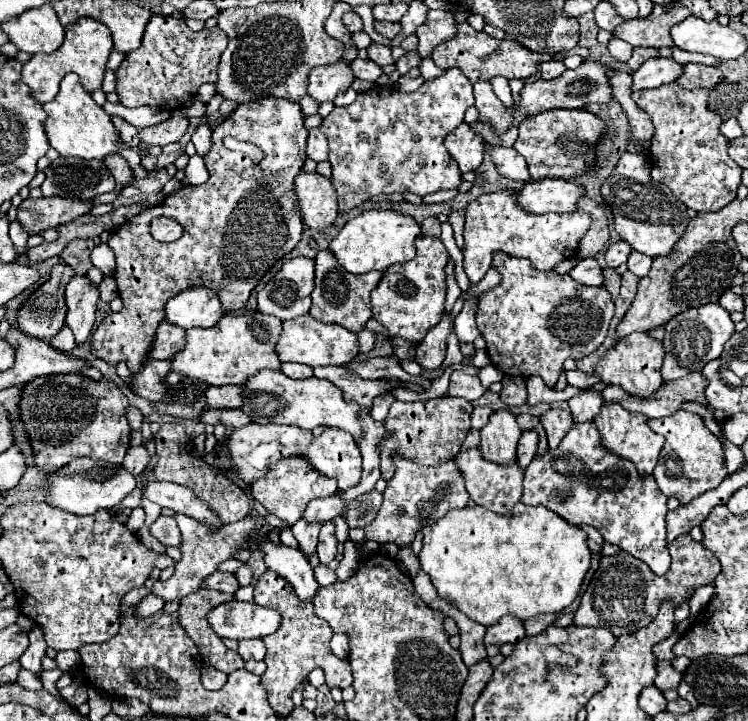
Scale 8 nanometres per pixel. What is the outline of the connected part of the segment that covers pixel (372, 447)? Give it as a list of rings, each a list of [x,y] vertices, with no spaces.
[[[264,369],[262,373],[258,373],[258,377],[252,377],[244,387],[246,387],[246,405],[242,405],[242,411],[250,413],[250,417],[254,417],[256,423],[262,423],[262,425],[264,423],[296,425],[296,427],[308,429],[308,431],[322,425],[322,427],[330,427],[330,429],[348,431],[354,437],[358,449],[362,451],[362,457],[364,457],[364,463],[368,465],[368,469],[362,471],[362,481],[352,491],[342,493],[346,505],[350,501],[354,501],[358,495],[374,489],[374,483],[380,479],[380,449],[378,447],[392,433],[388,433],[384,429],[384,423],[372,419],[370,409],[360,407],[360,405],[350,403],[350,401],[344,401],[342,391],[326,379],[310,377],[306,381],[298,381],[298,379],[286,377],[282,371]]]

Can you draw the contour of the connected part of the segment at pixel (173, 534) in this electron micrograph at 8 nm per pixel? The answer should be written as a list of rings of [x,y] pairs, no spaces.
[[[160,515],[156,519],[156,523],[152,525],[152,535],[162,543],[162,545],[170,545],[170,547],[180,547],[182,537],[180,537],[180,529],[176,525],[176,521],[172,517],[164,517]]]

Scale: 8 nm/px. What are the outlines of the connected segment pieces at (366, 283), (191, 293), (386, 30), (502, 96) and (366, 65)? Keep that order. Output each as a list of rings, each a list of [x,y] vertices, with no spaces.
[[[324,249],[316,255],[316,279],[312,291],[312,309],[310,315],[322,323],[338,323],[348,331],[360,333],[368,319],[372,319],[370,293],[378,287],[384,271],[370,271],[364,275],[348,273],[334,257],[330,249]]]
[[[188,287],[166,303],[166,321],[192,329],[214,327],[224,315],[218,293],[210,287]]]
[[[376,21],[374,23],[374,29],[382,35],[382,37],[386,37],[386,39],[394,39],[400,31],[402,31],[402,27],[400,27],[400,23],[388,23],[388,21]]]
[[[497,76],[491,81],[494,93],[501,100],[501,102],[507,107],[510,108],[513,105],[513,97],[511,94],[511,89],[508,83],[508,80],[502,76]]]
[[[354,59],[352,61],[352,71],[354,71],[354,75],[358,77],[358,79],[362,79],[362,81],[376,81],[380,75],[382,75],[382,71],[380,71],[380,67],[378,65],[374,65],[374,61],[364,61],[364,59]]]

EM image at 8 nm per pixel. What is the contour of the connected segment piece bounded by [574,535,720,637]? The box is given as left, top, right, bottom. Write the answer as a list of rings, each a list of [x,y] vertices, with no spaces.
[[[690,535],[676,537],[670,543],[670,555],[672,565],[670,571],[662,577],[654,575],[650,567],[646,567],[636,557],[630,557],[628,553],[620,553],[614,557],[602,557],[598,571],[594,573],[586,593],[582,595],[580,607],[574,615],[574,625],[588,625],[588,627],[606,627],[616,637],[634,633],[642,627],[646,627],[658,613],[658,607],[664,599],[672,599],[672,603],[678,607],[686,591],[698,589],[702,585],[712,583],[720,573],[720,561],[716,559],[710,549],[706,549],[702,543],[696,543]]]

